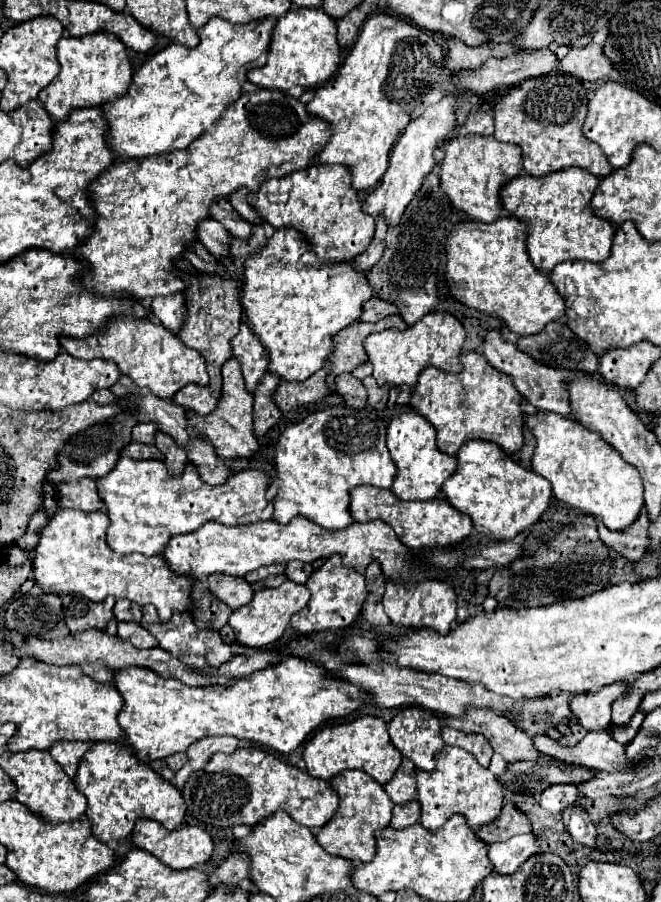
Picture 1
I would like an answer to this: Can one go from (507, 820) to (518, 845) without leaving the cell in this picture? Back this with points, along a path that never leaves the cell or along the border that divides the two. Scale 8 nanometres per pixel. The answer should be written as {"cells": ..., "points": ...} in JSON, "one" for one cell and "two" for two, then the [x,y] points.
{"cells":"two","points":[[489,845],[493,845],[499,842],[506,842],[507,840],[513,838],[513,836],[528,834],[531,831]]}

